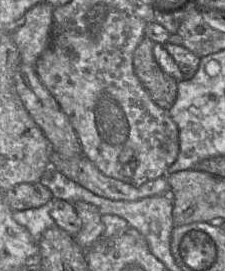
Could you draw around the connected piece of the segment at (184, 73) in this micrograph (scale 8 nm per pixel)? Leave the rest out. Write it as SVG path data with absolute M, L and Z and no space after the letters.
M168 41L164 44L155 43L153 55L160 68L177 81L193 78L200 64L200 58L183 45Z

